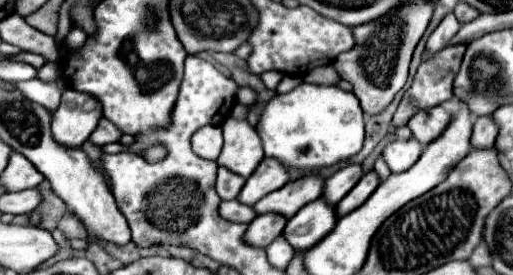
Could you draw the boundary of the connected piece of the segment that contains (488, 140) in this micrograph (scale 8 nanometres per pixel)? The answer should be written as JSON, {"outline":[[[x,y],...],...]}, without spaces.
{"outline":[[[491,117],[475,119],[471,135],[471,145],[475,149],[491,149],[495,145],[495,137],[497,137],[497,127],[491,121]]]}

